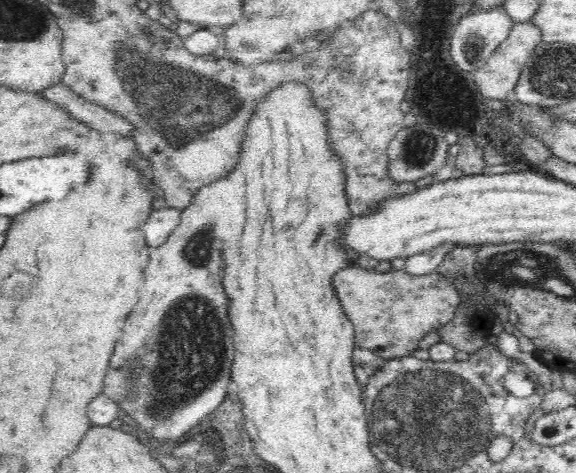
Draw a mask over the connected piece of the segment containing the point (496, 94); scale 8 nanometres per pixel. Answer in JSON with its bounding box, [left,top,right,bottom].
[473,22,541,100]

